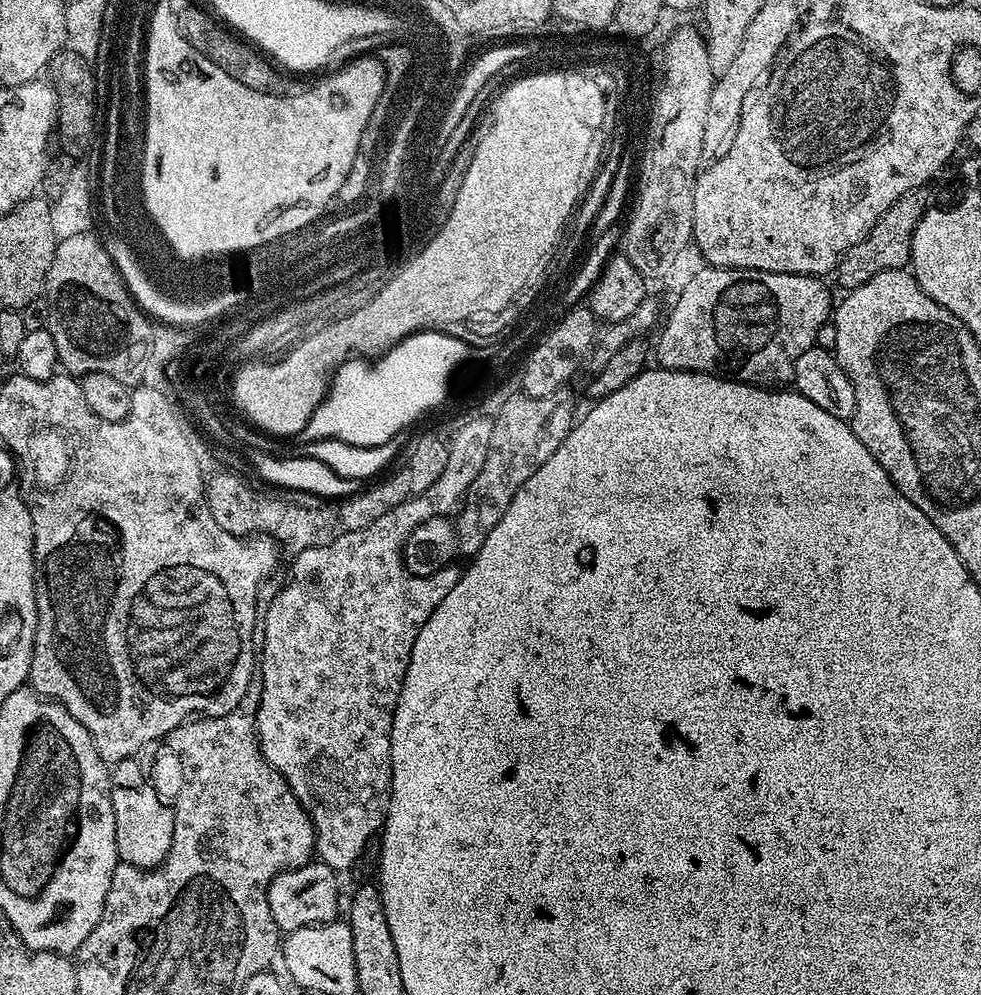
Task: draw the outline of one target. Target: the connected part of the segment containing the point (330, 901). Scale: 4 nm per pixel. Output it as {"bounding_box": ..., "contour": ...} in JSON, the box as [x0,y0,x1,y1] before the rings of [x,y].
{"bounding_box":[268,862,341,934],"contour":[[[309,862],[301,868],[289,868],[288,871],[280,872],[273,878],[268,887],[268,901],[270,902],[270,914],[274,914],[274,922],[280,927],[281,933],[287,934],[302,926],[328,924],[341,915],[340,884],[336,881],[336,876],[338,876],[337,869],[332,868],[329,864]]]}

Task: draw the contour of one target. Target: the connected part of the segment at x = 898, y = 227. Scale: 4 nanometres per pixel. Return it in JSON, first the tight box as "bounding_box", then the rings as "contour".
{"bounding_box":[838,190,930,290],"contour":[[[917,190],[898,198],[878,222],[874,222],[874,230],[862,242],[850,246],[844,251],[840,259],[838,273],[840,272],[840,284],[844,290],[851,290],[870,282],[874,274],[882,274],[887,268],[904,268],[912,258],[912,235],[922,218],[922,214],[930,207],[927,191]]]}

